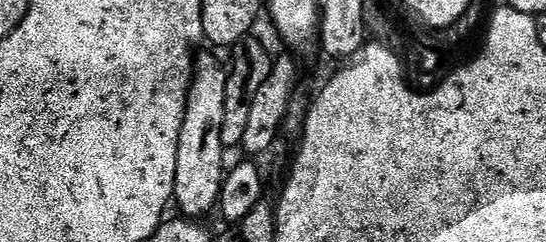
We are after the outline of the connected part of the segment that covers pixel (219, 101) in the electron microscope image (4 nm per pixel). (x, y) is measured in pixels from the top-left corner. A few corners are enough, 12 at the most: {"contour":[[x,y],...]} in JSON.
{"contour":[[194,60],[177,149],[184,216],[219,206],[228,72]]}

